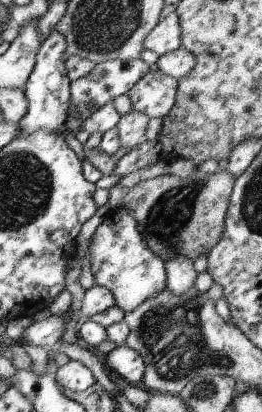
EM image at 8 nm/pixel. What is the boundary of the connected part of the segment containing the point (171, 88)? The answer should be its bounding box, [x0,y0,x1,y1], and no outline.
[126,71,177,117]

